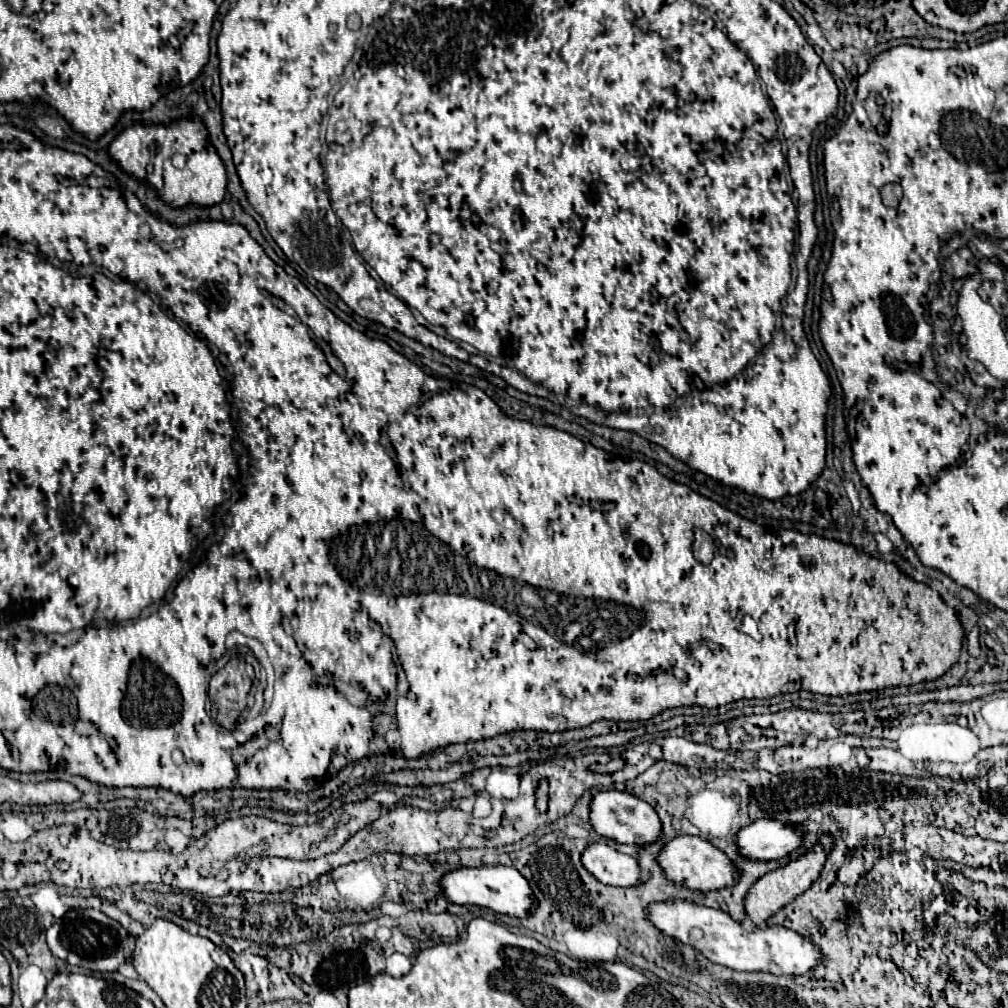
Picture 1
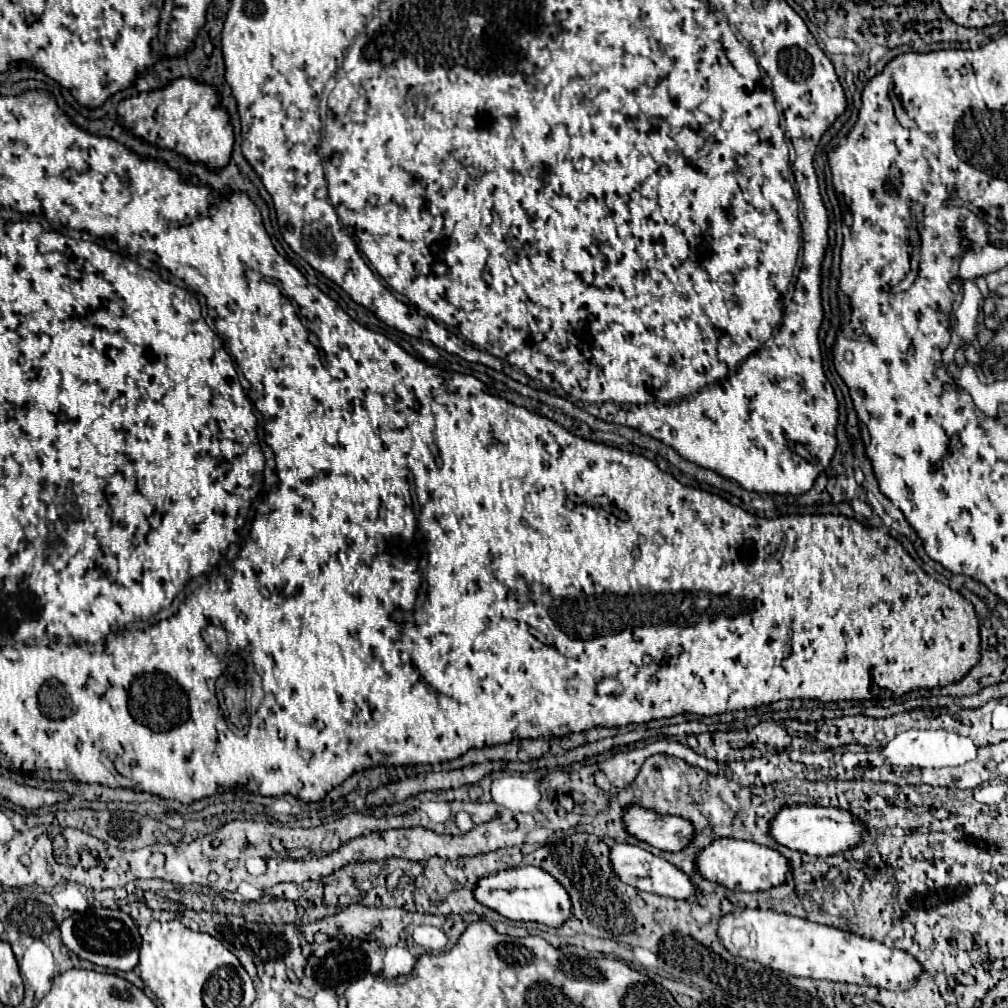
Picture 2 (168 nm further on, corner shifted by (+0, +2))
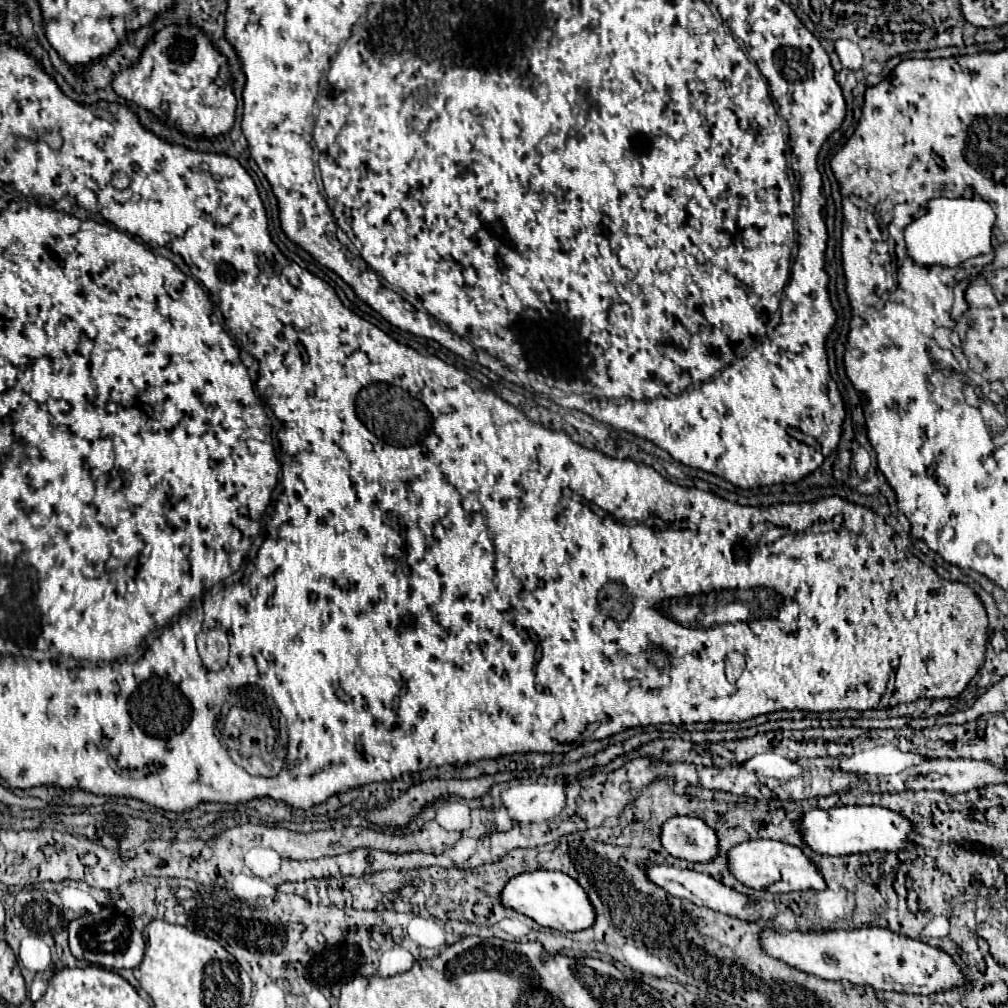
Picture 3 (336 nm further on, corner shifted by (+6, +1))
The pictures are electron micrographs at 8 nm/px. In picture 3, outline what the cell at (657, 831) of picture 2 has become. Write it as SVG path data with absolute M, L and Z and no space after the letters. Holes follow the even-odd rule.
M673 816L661 826L661 844L675 856L689 862L707 862L717 854L715 832L699 818Z

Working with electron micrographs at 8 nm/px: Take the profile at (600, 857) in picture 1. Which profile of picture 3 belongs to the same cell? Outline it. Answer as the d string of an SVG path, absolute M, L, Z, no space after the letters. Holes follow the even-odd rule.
M645 862L643 872L655 886L663 888L667 894L677 896L681 900L689 900L697 906L707 906L711 910L717 910L717 912L723 912L729 916L737 916L737 918L745 918L745 920L757 920L761 916L759 904L755 904L751 898L737 894L735 890L723 886L721 882L717 882L715 878L711 878L707 874L699 874L695 870L681 870L681 868L675 868L669 864L657 864L657 862Z

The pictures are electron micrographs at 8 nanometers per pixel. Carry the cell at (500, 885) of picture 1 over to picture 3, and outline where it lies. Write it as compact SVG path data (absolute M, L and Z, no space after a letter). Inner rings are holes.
M535 870L535 872L523 872L513 876L505 888L501 890L501 904L505 908L513 908L531 920L535 920L541 926L553 928L553 930L583 930L593 924L593 906L583 892L583 888L569 878L563 872L551 872L551 870Z

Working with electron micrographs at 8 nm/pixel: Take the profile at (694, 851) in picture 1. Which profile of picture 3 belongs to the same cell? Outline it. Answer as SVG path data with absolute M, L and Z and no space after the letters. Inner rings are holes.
M747 840L733 846L727 854L727 870L743 884L753 890L767 892L793 892L793 890L823 890L825 882L817 868L807 860L807 856L785 842L777 840Z

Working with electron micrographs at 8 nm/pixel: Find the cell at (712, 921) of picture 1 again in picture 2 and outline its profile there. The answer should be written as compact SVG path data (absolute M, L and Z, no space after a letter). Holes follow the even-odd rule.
M743 909L739 915L729 913L721 917L719 939L735 955L795 977L873 985L893 991L897 987L909 987L923 973L921 963L903 949L887 947L869 937L769 909Z

